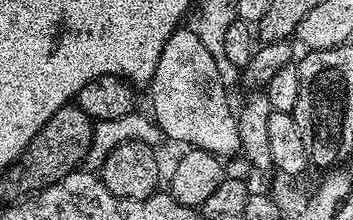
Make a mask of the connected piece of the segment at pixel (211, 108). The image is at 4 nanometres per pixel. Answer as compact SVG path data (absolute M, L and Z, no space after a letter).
M177 27L173 35L165 43L161 51L161 59L157 59L155 74L151 77L151 109L154 124L171 141L184 141L184 146L204 149L214 153L220 159L230 159L240 152L239 122L236 110L231 110L231 101L227 98L229 89L223 85L220 72L217 71L217 62L196 30L189 27Z

